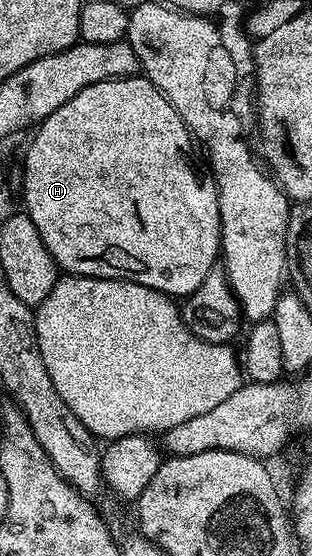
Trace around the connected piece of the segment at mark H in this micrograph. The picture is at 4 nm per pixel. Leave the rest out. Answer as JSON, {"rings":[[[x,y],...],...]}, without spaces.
{"rings":[[[137,76],[90,84],[90,88],[82,88],[78,96],[66,100],[66,104],[58,108],[58,112],[54,112],[45,122],[39,123],[32,136],[32,143],[24,154],[23,209],[30,216],[30,220],[34,220],[34,228],[38,228],[38,236],[42,236],[42,244],[46,244],[50,256],[61,271],[81,278],[121,278],[146,284],[146,288],[154,288],[176,300],[193,294],[198,284],[206,280],[206,276],[221,257],[218,188],[194,145],[192,135],[188,133],[187,124],[178,116],[178,112],[153,82],[149,82],[143,76]]]}

